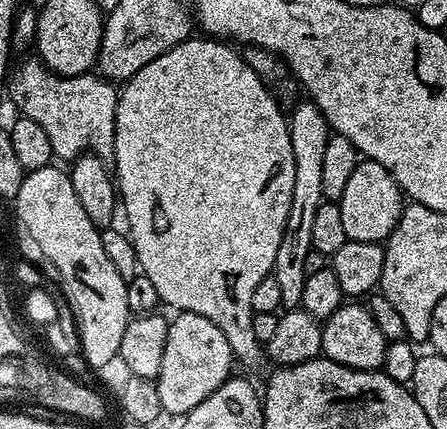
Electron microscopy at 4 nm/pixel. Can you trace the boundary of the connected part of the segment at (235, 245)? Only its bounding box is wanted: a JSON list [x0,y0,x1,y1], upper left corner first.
[112,36,295,370]

